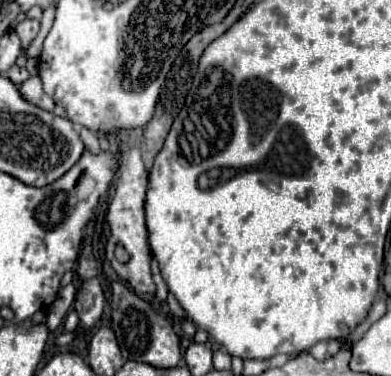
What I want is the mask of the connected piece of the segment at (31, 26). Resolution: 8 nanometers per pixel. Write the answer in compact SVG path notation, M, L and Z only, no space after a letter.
M24 19L22 23L16 25L16 33L18 33L18 37L22 39L22 47L28 49L30 43L32 43L32 39L34 39L36 33L38 33L38 21L36 21L36 19Z

